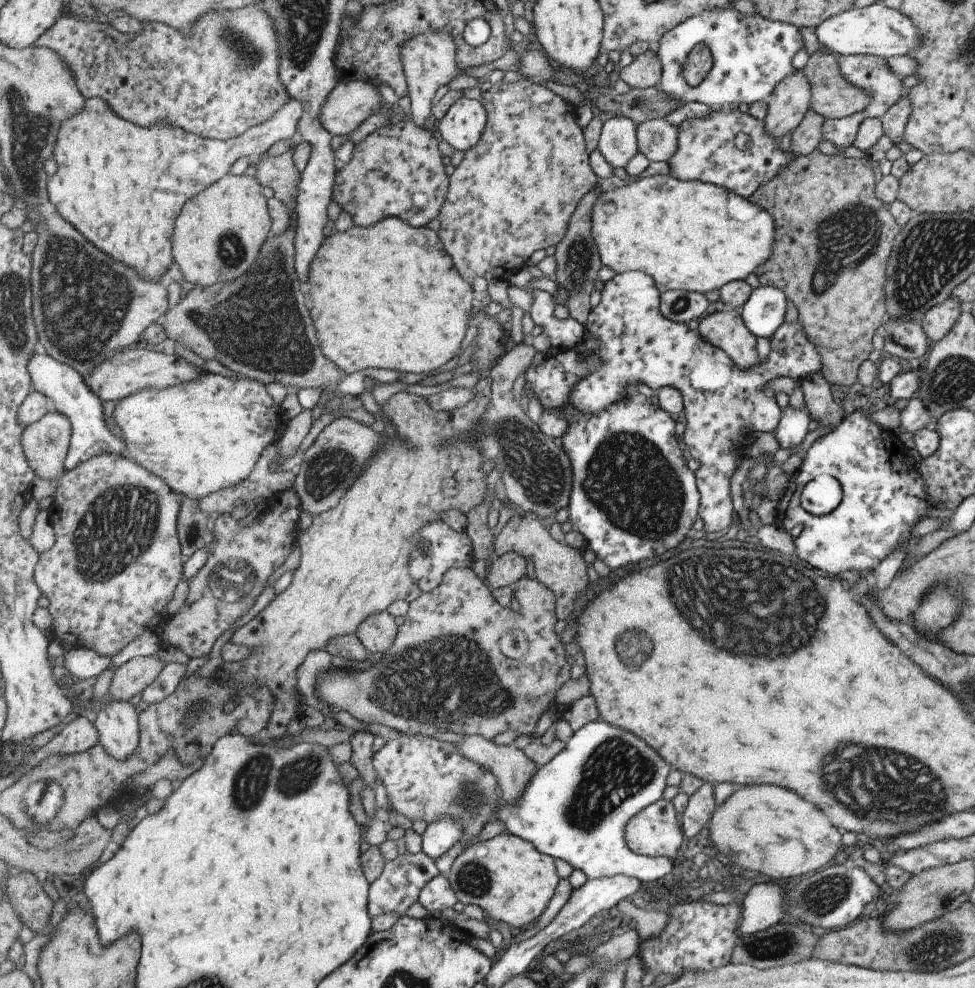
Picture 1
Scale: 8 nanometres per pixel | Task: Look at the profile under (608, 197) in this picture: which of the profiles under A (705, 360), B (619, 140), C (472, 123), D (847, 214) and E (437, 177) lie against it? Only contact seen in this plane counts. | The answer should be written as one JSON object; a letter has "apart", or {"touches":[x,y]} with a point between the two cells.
{"A":{"touches":[644,273]},"B":"apart","C":"apart","D":{"touches":[773,228]},"E":"apart"}

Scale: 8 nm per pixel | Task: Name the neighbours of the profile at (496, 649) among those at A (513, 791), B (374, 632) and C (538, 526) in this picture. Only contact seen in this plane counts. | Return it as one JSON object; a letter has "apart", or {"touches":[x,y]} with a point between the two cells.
{"A":{"touches":[480,735]},"B":{"touches":[393,642]},"C":{"touches":[554,595]}}

